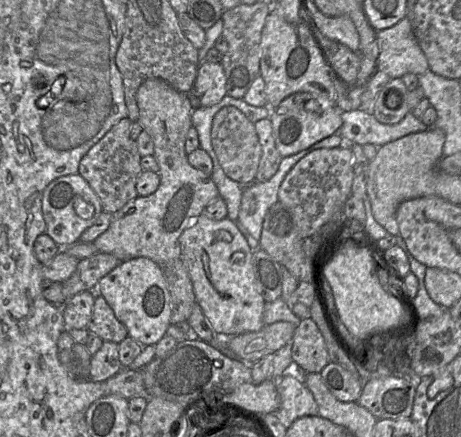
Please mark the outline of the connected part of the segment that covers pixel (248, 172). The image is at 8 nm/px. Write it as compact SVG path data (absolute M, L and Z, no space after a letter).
M225 106L215 115L211 126L211 144L224 173L241 185L255 181L262 148L252 123L238 108Z

